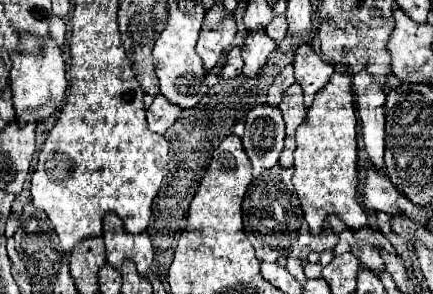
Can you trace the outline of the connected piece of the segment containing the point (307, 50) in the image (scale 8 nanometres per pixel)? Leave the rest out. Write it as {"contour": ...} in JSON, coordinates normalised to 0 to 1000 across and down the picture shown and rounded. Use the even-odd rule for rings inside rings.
{"contour":[[[695,150],[681,170],[681,279],[695,286],[700,327],[704,327],[704,361],[723,347],[723,327],[732,306],[755,286],[760,259],[769,252],[769,224],[755,218],[718,150]]]}

